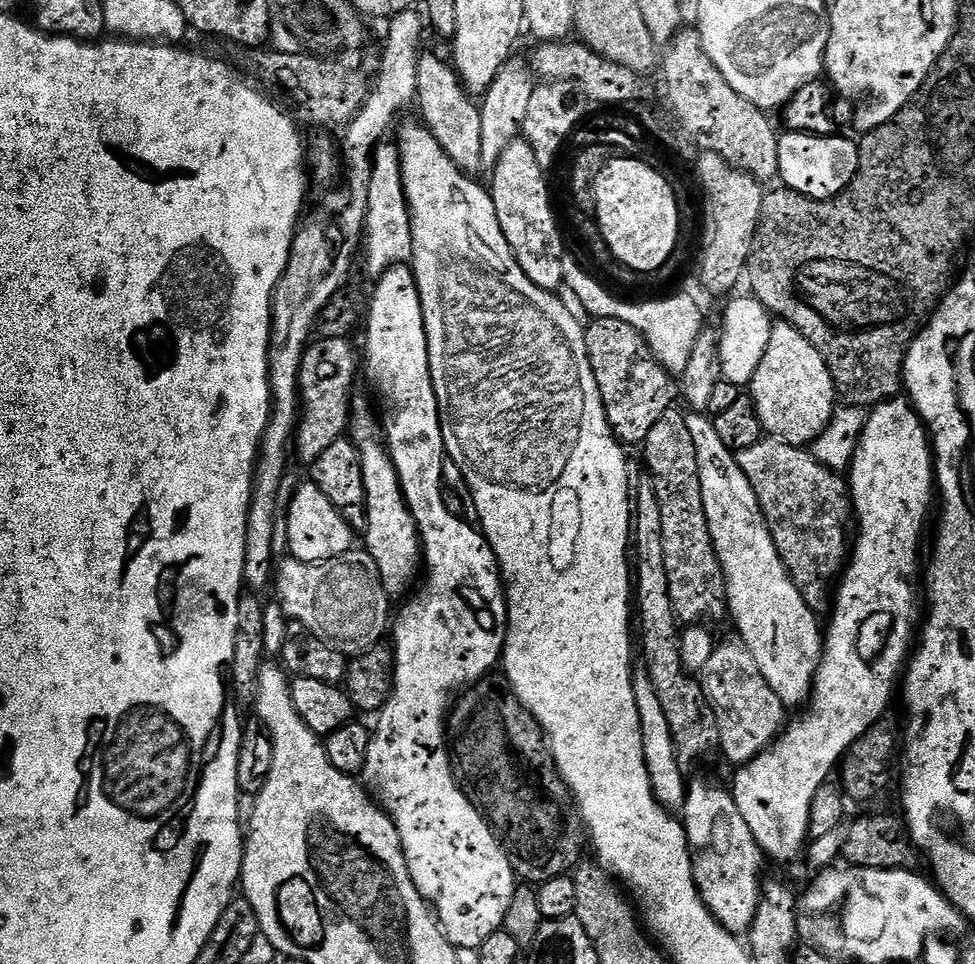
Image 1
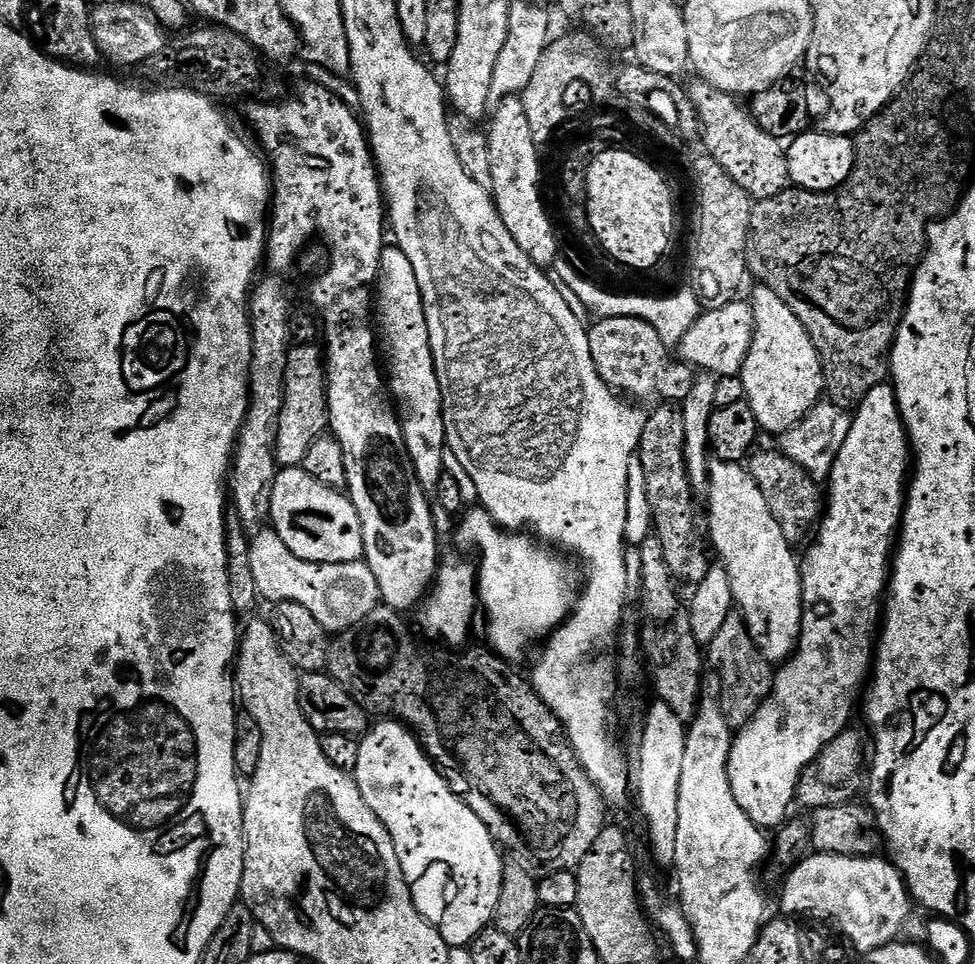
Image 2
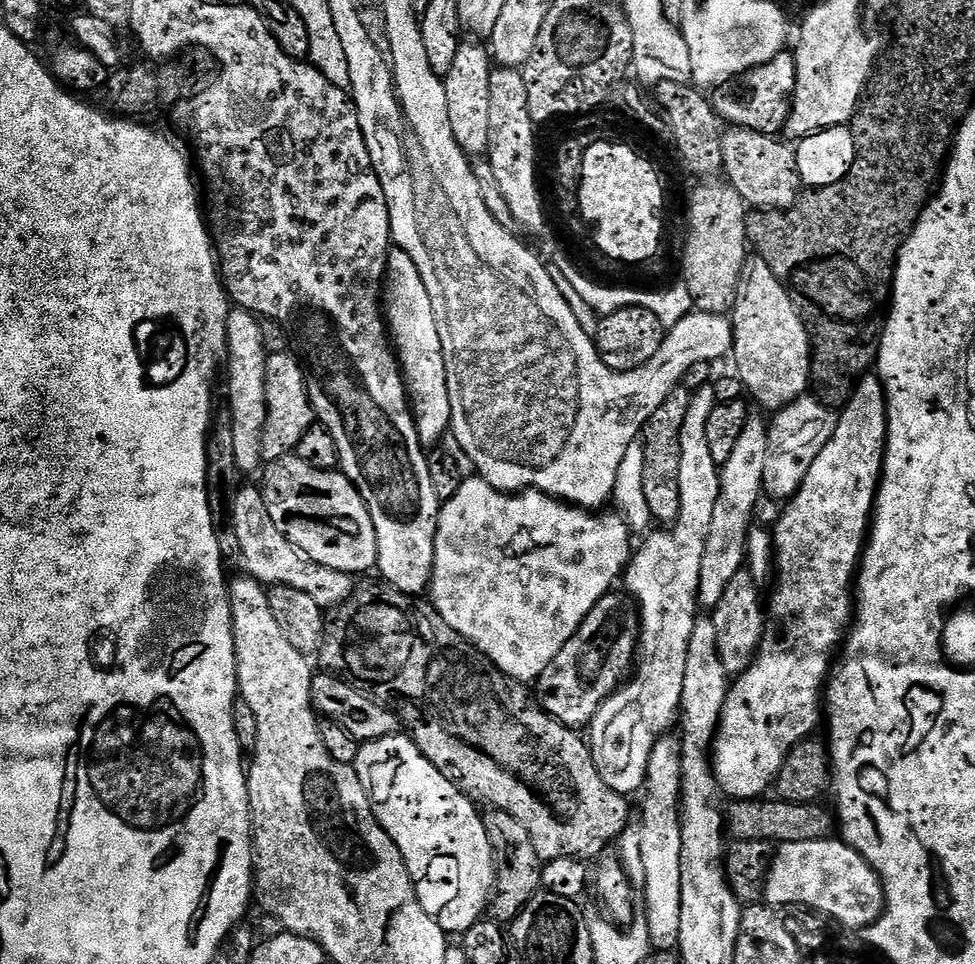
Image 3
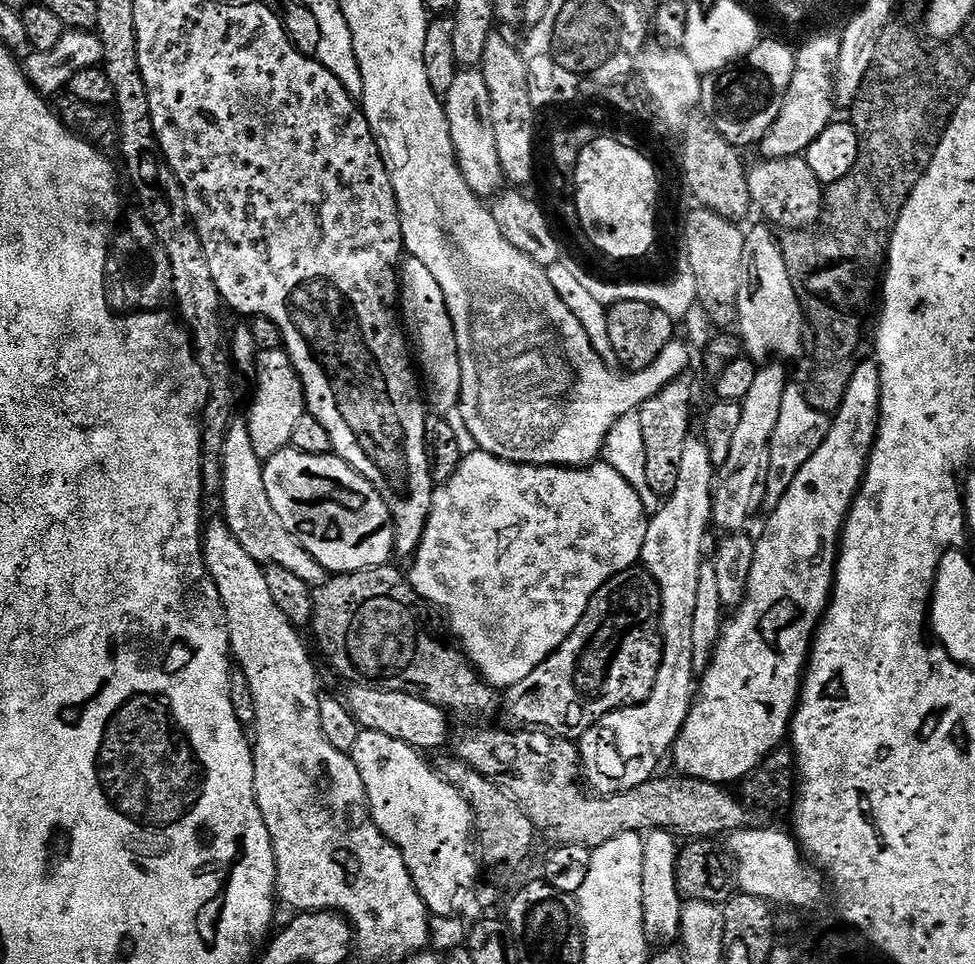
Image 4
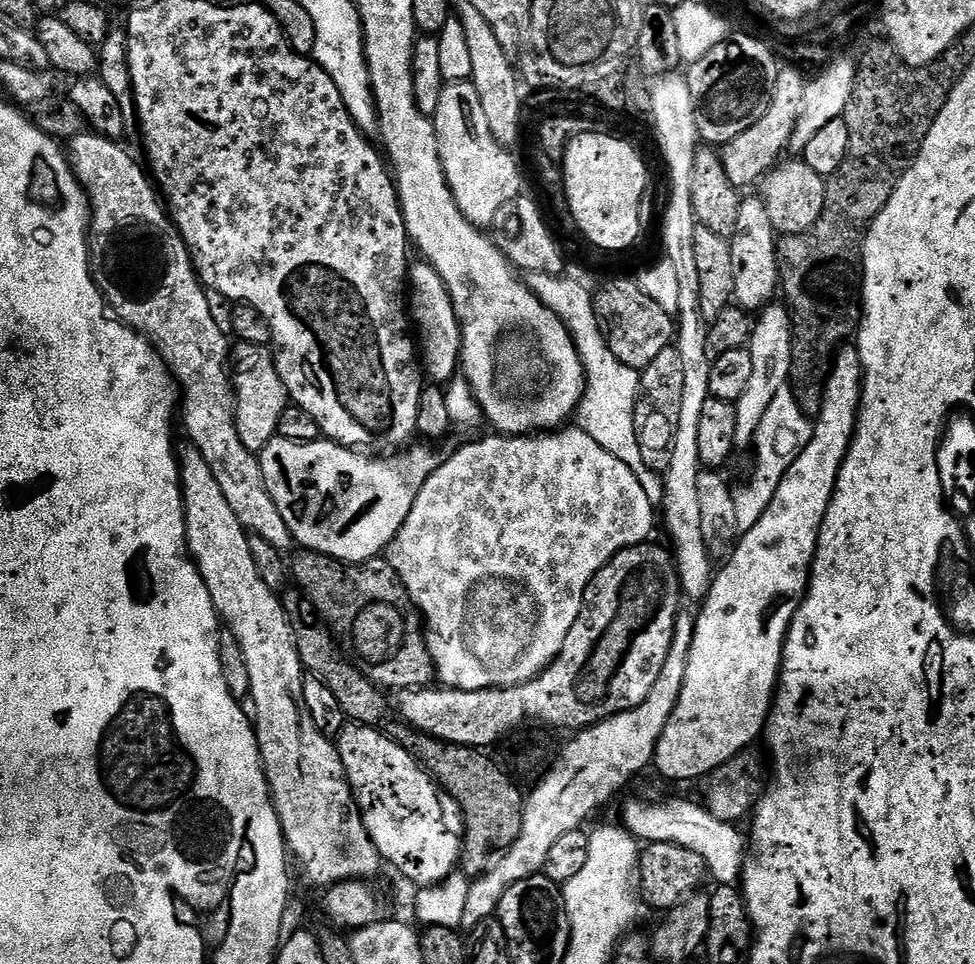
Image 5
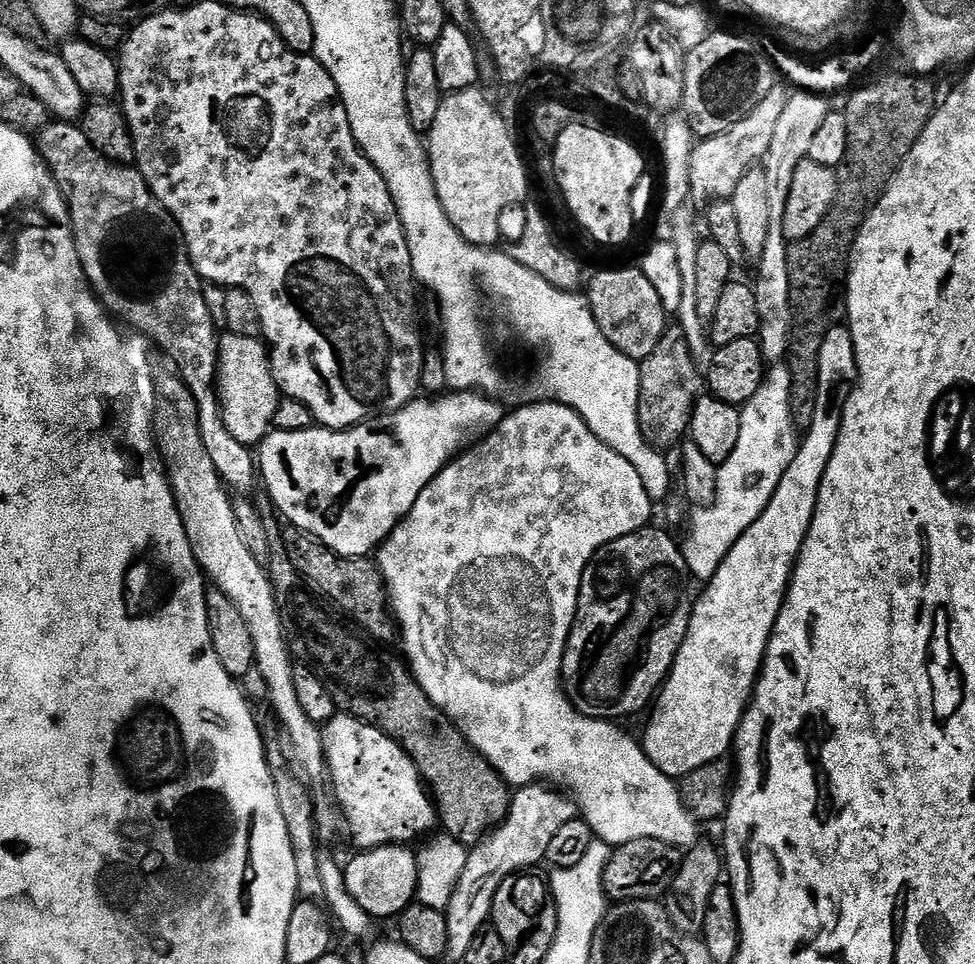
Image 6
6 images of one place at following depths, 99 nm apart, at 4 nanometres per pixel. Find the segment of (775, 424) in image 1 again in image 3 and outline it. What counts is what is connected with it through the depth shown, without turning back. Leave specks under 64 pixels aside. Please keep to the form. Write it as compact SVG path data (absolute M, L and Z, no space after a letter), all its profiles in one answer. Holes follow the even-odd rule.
M749 255L742 266L736 306L730 319L732 322L730 356L731 359L736 359L735 375L740 377L749 397L752 395L764 408L779 410L787 404L793 404L799 396L809 391L812 374L812 341L783 282L774 274L774 270L770 270L768 263L758 255Z

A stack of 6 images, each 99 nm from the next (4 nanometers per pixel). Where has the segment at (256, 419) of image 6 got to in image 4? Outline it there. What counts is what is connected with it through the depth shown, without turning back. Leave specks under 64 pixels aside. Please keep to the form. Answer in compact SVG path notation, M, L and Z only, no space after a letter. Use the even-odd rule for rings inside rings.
M283 347L265 352L257 351L254 365L256 376L256 397L252 400L252 409L246 415L250 442L254 445L254 454L267 461L284 448L291 445L298 418L306 415L304 387L298 370Z

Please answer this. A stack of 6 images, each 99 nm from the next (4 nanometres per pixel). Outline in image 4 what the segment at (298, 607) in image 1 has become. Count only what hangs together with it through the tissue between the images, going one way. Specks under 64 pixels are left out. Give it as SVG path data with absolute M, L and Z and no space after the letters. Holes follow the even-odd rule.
M233 419L228 427L226 442L222 446L222 518L238 539L246 554L262 566L276 564L289 570L300 581L310 586L318 586L327 580L327 569L323 568L307 550L288 532L283 521L270 504L263 477L264 463L254 454L254 445L250 442L247 423L243 419Z

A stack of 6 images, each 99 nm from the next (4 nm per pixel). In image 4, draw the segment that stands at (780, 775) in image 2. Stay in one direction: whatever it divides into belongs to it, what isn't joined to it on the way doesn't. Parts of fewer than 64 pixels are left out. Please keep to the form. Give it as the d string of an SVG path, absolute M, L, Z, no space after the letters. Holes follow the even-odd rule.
M865 358L856 365L840 408L831 417L822 446L818 446L818 450L814 450L814 454L798 470L778 506L767 513L764 533L755 537L756 549L744 598L723 621L711 664L699 677L686 722L672 743L670 760L676 763L677 773L711 784L732 786L749 776L767 756L785 743L792 714L796 710L812 637L820 627L820 617L832 595L844 518L860 489L860 483L864 481L864 470L879 423L880 365L875 359Z

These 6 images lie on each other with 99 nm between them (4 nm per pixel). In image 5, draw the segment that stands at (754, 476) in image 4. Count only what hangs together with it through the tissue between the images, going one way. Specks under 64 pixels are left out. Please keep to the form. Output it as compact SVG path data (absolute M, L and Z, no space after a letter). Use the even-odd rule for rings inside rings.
M773 302L761 309L753 323L752 336L746 347L751 355L753 373L745 393L735 401L735 418L737 419L735 444L740 450L746 447L749 449L753 445L758 425L762 422L767 407L770 406L778 391L784 388L791 379L793 366L792 320L791 312L783 303Z

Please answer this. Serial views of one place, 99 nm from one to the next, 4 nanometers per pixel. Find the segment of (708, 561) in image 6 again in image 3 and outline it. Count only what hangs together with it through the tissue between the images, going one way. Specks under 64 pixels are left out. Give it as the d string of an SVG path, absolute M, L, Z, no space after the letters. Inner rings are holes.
M812 394L799 396L793 404L787 404L773 416L776 417L771 417L768 430L769 449L766 455L763 491L780 500L779 502L784 502L802 486L810 466L814 466L814 458L818 458L818 454L822 454L822 446L830 442L838 416L833 409L820 403Z

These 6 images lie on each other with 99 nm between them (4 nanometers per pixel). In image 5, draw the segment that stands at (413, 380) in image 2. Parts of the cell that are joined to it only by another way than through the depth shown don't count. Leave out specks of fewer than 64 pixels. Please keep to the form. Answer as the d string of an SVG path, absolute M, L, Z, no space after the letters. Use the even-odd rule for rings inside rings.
M413 263L408 269L410 319L414 325L415 335L418 337L418 356L422 361L422 368L427 379L444 386L453 376L457 375L458 369L461 367L460 323L446 282L440 277L438 270L430 263L419 263Z

